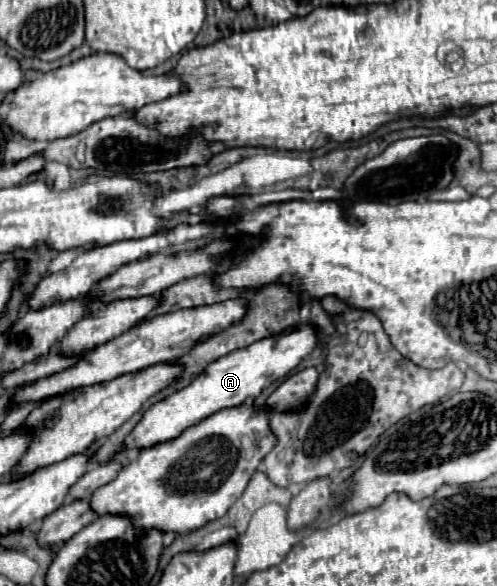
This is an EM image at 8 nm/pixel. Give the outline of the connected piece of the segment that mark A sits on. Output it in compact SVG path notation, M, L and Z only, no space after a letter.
M299 328L295 332L283 332L283 336L273 336L271 340L259 340L259 344L251 344L249 348L241 348L235 350L215 362L211 362L189 386L173 392L171 396L159 400L157 404L153 404L149 410L143 412L143 418L135 424L135 428L127 434L125 438L125 450L133 450L133 448L151 448L157 446L161 442L171 442L175 440L183 430L187 430L189 426L195 426L197 422L205 420L207 416L223 410L223 408L233 408L233 406L241 406L241 404L249 402L257 398L261 394L263 388L267 388L271 382L275 382L277 378L283 378L285 374L289 374L305 356L311 354L311 350L317 346L315 340L315 332L311 332L311 328Z

